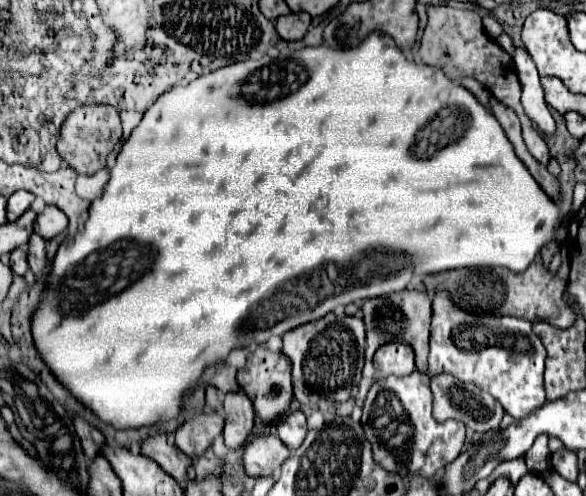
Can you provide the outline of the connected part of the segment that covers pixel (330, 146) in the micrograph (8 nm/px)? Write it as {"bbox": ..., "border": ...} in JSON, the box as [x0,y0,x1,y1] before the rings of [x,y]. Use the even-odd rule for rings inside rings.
{"bbox":[31,32,565,430],"border":[[[375,32],[369,34],[369,38],[363,42],[363,46],[357,46],[355,50],[331,50],[329,46],[321,44],[315,48],[303,48],[303,50],[281,50],[279,56],[269,56],[265,54],[259,60],[245,60],[245,62],[237,62],[219,70],[213,70],[205,76],[195,78],[193,82],[189,82],[187,86],[175,86],[173,90],[165,92],[163,96],[159,96],[159,100],[145,112],[141,124],[131,132],[129,140],[123,142],[123,148],[117,156],[115,166],[109,172],[109,180],[103,188],[103,194],[99,198],[95,198],[89,206],[89,218],[85,222],[85,228],[81,232],[77,232],[75,236],[67,236],[63,240],[63,244],[59,244],[59,250],[53,258],[51,264],[51,272],[47,274],[47,282],[45,288],[41,292],[41,300],[31,316],[31,336],[33,336],[33,344],[37,348],[37,354],[41,356],[41,360],[47,364],[49,372],[55,376],[55,380],[65,386],[73,398],[77,398],[85,408],[89,408],[101,422],[113,426],[115,430],[139,430],[139,428],[149,428],[155,426],[161,420],[173,420],[179,416],[181,406],[183,406],[183,398],[189,396],[197,384],[201,374],[215,364],[225,362],[227,354],[233,348],[247,348],[247,346],[259,346],[265,344],[271,336],[283,336],[287,330],[293,330],[301,324],[313,322],[323,318],[325,314],[333,312],[339,304],[351,304],[357,300],[367,300],[367,298],[375,298],[375,296],[383,296],[383,294],[391,294],[391,292],[399,292],[403,288],[407,288],[407,284],[413,280],[413,276],[421,276],[421,274],[435,274],[435,272],[445,272],[445,270],[453,270],[453,268],[485,268],[485,266],[503,266],[509,268],[513,272],[523,272],[527,270],[527,266],[533,262],[533,258],[551,242],[563,244],[565,242],[565,216],[561,216],[559,206],[541,190],[541,186],[535,182],[535,178],[529,174],[527,166],[515,156],[511,142],[507,140],[501,124],[497,122],[497,118],[463,86],[453,84],[441,70],[435,70],[431,66],[425,64],[417,64],[413,60],[407,60],[403,56],[403,52],[397,48],[397,44],[393,42],[391,36],[383,34],[383,32]],[[253,306],[259,306],[259,312],[249,320],[249,312]]]}

